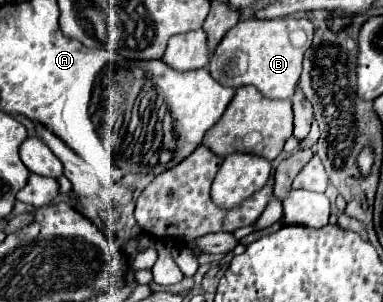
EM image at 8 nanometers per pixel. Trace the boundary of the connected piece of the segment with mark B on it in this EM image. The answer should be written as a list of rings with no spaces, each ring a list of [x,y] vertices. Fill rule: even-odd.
[[[308,18],[240,20],[230,32],[224,34],[222,42],[216,46],[210,58],[210,72],[224,86],[240,88],[252,84],[268,98],[292,98],[300,80],[304,52],[312,46],[312,36],[314,36],[314,26]],[[226,52],[246,52],[250,56],[248,72],[240,76],[228,76],[220,62],[220,56],[226,56]]]

